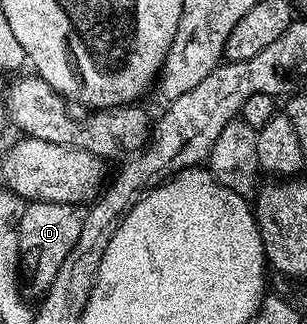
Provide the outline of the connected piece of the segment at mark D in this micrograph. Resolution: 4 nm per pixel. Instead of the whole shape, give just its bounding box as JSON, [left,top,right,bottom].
[19,201,84,296]

